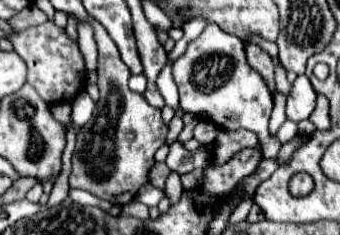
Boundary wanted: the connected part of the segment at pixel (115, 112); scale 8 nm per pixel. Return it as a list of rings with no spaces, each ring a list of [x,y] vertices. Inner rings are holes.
[[[93,20],[91,26],[99,48],[97,86],[101,90],[101,98],[95,104],[91,120],[77,134],[69,186],[87,190],[101,200],[113,200],[123,206],[135,198],[137,190],[145,182],[149,182],[149,170],[155,164],[153,154],[165,144],[169,126],[163,122],[159,108],[153,108],[141,94],[129,90],[127,80],[131,72],[123,64],[119,50],[105,28],[97,20]]]

